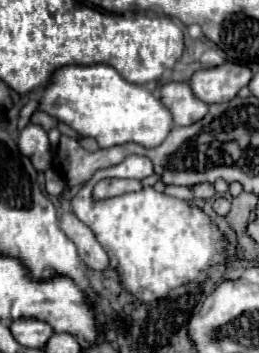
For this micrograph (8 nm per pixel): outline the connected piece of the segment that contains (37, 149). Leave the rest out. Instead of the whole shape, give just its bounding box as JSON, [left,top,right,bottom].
[18,123,48,163]

